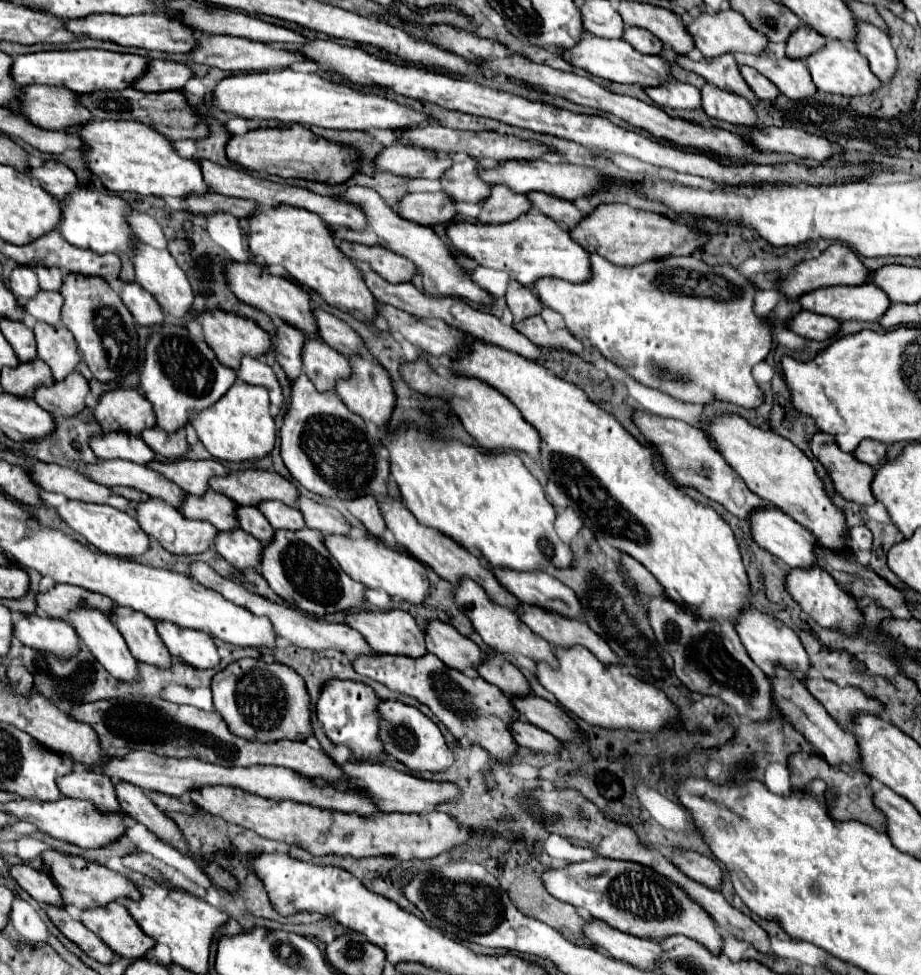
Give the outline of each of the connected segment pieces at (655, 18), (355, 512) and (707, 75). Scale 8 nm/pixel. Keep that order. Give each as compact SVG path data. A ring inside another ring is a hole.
M621 1L617 11L621 13L625 25L635 25L651 31L663 43L671 43L675 53L689 53L695 47L693 37L689 37L685 25L681 23L681 17L669 9L639 1Z
M363 495L363 497L357 497L353 501L347 503L347 509L353 517L357 517L365 529L375 535L375 537L383 537L385 533L385 519L379 511L379 505L377 505L377 499L373 495Z
M731 53L719 55L717 59L705 59L705 57L693 59L691 55L677 55L675 61L683 69L701 75L707 83L711 83L711 85L715 85L719 89L737 93L741 97L749 97L751 103L757 101L757 97L753 95L753 91L749 89L749 85L743 81L743 77L739 73L739 65L735 63L735 59L733 59Z

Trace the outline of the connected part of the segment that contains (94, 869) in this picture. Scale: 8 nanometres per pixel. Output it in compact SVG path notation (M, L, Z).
M53 849L43 851L41 857L43 857L43 863L45 863L45 871L57 883L57 887L59 887L59 891L61 891L67 905L75 905L79 909L91 909L91 907L105 907L111 901L117 901L121 897L139 899L139 895L141 895L135 881L131 881L129 877L125 877L119 871L113 871L113 869L101 865L101 863L87 861L83 857L61 855L61 853L53 851Z

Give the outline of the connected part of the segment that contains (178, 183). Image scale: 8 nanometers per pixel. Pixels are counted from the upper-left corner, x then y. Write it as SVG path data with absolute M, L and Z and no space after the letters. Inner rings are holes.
M91 121L81 127L79 137L83 139L83 157L91 171L103 181L109 191L133 191L139 195L155 197L191 197L209 193L203 181L197 159L181 157L171 141L161 133L141 123L117 123L117 121Z

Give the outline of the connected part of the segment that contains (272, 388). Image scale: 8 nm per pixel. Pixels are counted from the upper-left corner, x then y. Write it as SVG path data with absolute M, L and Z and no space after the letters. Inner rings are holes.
M245 355L241 359L241 365L237 369L237 377L249 385L263 385L269 391L271 403L273 405L281 405L283 403L283 391L281 385L273 373L273 369L269 365L263 363L263 359L259 357L249 357Z

